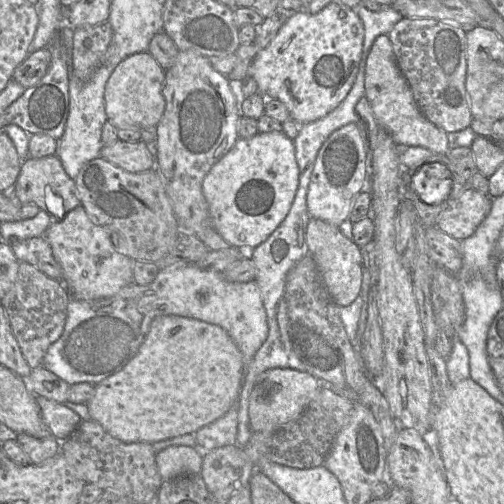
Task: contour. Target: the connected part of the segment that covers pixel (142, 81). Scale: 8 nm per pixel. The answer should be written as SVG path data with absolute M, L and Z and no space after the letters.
M137 52L124 58L111 73L104 91L108 120L118 129L142 131L155 127L165 110L162 94L165 70L148 52Z

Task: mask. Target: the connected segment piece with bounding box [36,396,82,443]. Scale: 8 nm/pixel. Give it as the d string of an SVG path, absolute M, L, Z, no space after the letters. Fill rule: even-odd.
M41 396L36 397L41 417L50 431L61 443L66 440L71 433L79 426L82 419L65 404L46 399Z

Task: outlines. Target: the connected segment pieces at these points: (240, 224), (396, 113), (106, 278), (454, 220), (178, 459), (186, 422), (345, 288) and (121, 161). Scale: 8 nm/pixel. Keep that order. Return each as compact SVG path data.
M282 131L258 132L250 138L239 137L234 146L209 170L202 182L210 223L222 238L238 249L254 249L264 242L286 217L299 183L299 166L294 142Z
M386 34L377 36L369 50L365 68L365 96L377 122L398 146L422 146L434 154L447 154L450 150L447 132L427 120L418 108Z
M82 205L67 213L60 221L53 221L44 237L52 248L54 258L62 269L62 283L71 297L94 300L113 296L133 282L134 261L116 251L110 232L96 223Z
M467 187L438 216L436 226L444 233L457 240L464 240L473 235L488 215L492 198Z
M170 446L156 455L156 464L163 480L180 475L199 474L203 457L189 446Z
M161 315L154 318L149 331L136 355L118 372L105 378L95 385L95 392L86 403L90 418L98 422L111 436L124 443L155 443L198 431L224 415L234 402L238 401L240 387L244 379L244 362L241 352L229 334L219 325L204 322L199 319L176 315Z
M310 218L306 228L306 244L314 259L322 282L337 306L348 306L360 295L363 264L362 249L343 235L338 226L317 218Z
M118 139L111 145L103 145L100 156L128 172L139 173L155 167L154 146L142 140L127 142Z

